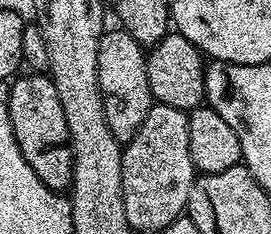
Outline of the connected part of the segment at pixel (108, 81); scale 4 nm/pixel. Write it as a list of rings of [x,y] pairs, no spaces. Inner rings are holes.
[[[122,27],[108,28],[99,41],[97,51],[97,75],[105,107],[105,119],[109,123],[109,131],[121,143],[126,143],[137,135],[141,123],[145,123],[145,115],[149,115],[153,104],[149,75],[147,74],[147,53],[144,46],[133,39]]]

